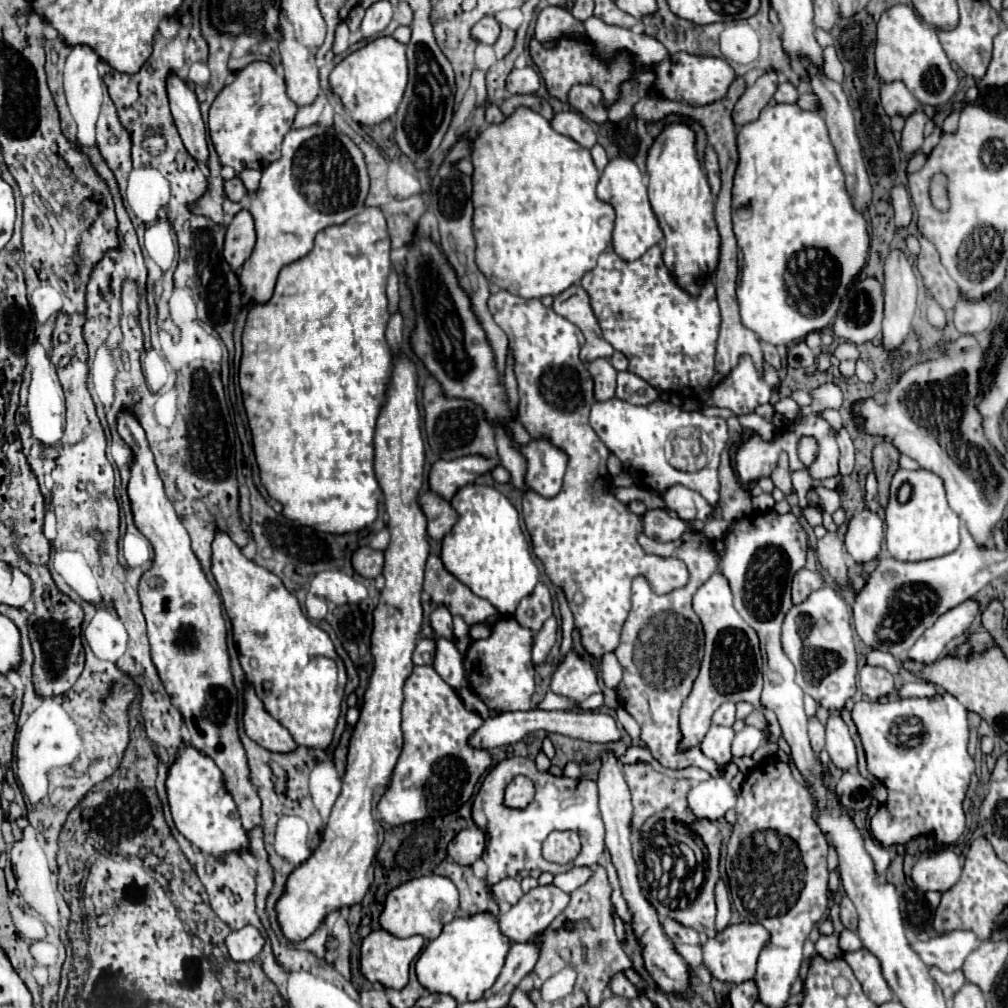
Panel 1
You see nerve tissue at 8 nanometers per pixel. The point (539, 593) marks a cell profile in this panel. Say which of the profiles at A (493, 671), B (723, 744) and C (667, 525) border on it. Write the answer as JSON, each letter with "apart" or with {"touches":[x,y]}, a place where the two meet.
{"A":{"touches":[522,625]},"B":"apart","C":"apart"}

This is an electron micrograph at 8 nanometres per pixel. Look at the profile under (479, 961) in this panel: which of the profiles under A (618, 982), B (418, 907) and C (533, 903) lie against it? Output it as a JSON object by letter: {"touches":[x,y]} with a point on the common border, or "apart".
{"A":"apart","B":{"touches":[443,927]},"C":{"touches":[501,930]}}

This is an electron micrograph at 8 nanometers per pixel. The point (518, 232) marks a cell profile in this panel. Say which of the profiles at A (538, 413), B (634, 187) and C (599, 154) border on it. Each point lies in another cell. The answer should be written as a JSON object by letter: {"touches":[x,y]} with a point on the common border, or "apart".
{"A":{"touches":[516,295]},"B":{"touches":[609,203]},"C":{"touches":[593,161]}}

